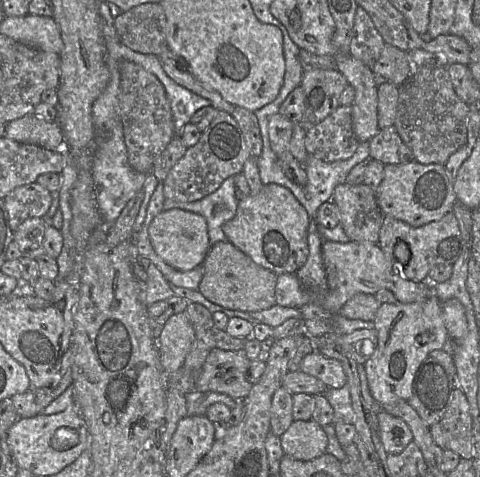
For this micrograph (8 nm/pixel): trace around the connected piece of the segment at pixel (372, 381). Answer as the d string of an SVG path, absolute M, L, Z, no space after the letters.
M434 294L412 303L383 303L374 322L377 347L363 364L371 396L380 406L408 401L412 395L415 372L434 350L449 347L449 336L443 320L442 302Z

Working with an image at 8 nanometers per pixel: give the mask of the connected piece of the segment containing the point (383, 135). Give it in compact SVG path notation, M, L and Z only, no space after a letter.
M394 125L381 129L369 141L370 159L384 165L414 161L410 148L403 142Z

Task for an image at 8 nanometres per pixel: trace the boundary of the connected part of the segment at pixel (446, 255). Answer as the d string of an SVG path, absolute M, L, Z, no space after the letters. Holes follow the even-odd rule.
M452 211L446 213L440 220L420 227L412 227L403 221L384 215L377 244L386 259L392 264L395 272L414 282L428 282L428 273L433 267L452 265L463 251L463 239L459 224ZM399 241L406 242L411 251L411 258L406 264L401 263L394 256L394 248Z

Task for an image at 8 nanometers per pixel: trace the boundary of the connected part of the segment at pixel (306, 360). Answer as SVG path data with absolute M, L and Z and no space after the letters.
M316 350L302 359L300 371L319 379L328 389L340 389L347 383L341 362Z

